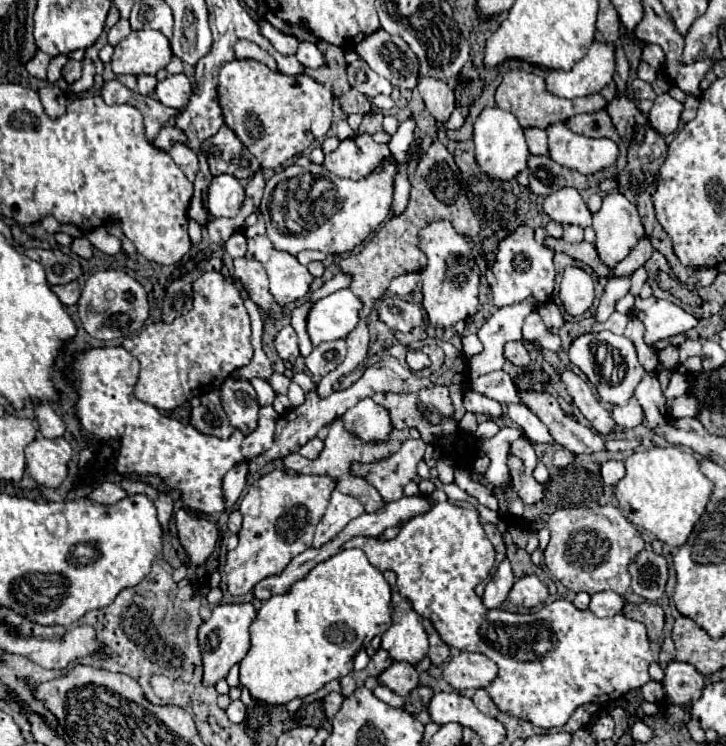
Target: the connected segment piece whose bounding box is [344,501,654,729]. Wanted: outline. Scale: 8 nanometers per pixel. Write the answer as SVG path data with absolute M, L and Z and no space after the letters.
M446 501L446 503L436 503L430 513L424 513L422 517L414 517L414 521L408 521L406 527L402 527L402 531L398 533L396 539L382 543L382 541L378 541L378 539L374 539L374 537L354 537L354 539L350 539L348 543L344 543L344 549L348 549L348 547L358 547L358 549L362 549L362 551L366 553L366 557L370 559L370 563L372 563L376 569L380 569L380 571L386 571L386 569L394 571L394 573L396 573L398 593L400 593L402 597L406 597L406 599L412 601L414 611L416 611L420 617L424 615L426 619L432 621L434 629L440 633L442 641L444 641L448 647L456 647L456 649L460 649L460 651L482 653L482 655L486 655L488 659L492 659L492 661L498 665L498 675L496 675L496 679L494 679L488 687L484 687L484 689L486 689L488 695L494 699L494 703L496 703L504 713L508 713L508 715L512 715L512 717L532 721L534 725L544 727L544 729L562 727L562 725L566 725L566 721L570 719L570 715L574 713L576 707L580 707L580 705L584 705L584 703L606 705L606 703L618 699L620 695L628 693L630 689L638 689L638 687L642 687L642 685L646 685L646 683L650 681L648 667L650 667L650 663L652 663L652 659L654 659L654 657L652 657L652 651L650 651L650 641L648 641L648 637L646 637L646 627L644 627L642 623L634 621L634 619L628 619L628 617L624 617L624 615L620 615L620 613L614 615L614 617L600 619L600 617L592 615L588 609L586 609L586 611L580 611L580 609L576 609L570 601L564 601L564 599L554 601L554 603L550 603L550 605L544 605L544 609L540 609L538 613L530 613L530 615L510 613L510 611L502 611L502 609L486 609L486 607L482 605L482 599L474 593L474 587L480 583L482 577L488 577L488 573L490 573L490 569L492 569L492 565L494 565L494 559L496 559L496 551L494 551L492 543L488 541L484 529L480 527L480 519L478 519L478 517L480 517L478 511L472 509L472 507L458 507L458 505L452 505L452 503L448 503L448 501Z

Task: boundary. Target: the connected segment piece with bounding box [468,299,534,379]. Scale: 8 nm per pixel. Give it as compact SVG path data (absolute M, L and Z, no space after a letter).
M532 299L516 303L512 307L498 309L478 331L478 339L482 341L482 353L468 359L470 377L476 379L480 375L502 369L504 365L504 345L508 341L522 339L522 323L528 313L534 311Z

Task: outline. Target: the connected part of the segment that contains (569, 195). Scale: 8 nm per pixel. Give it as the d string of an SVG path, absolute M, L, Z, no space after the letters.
M564 187L556 193L550 193L544 199L544 211L552 221L558 221L562 225L578 225L582 229L592 225L592 213L574 187Z

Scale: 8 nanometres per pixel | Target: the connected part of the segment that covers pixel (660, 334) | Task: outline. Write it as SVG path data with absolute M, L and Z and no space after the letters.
M636 297L636 305L632 309L632 315L638 317L644 323L644 343L654 349L654 343L678 333L684 333L698 325L698 319L690 313L686 313L682 307L656 299L656 297Z

